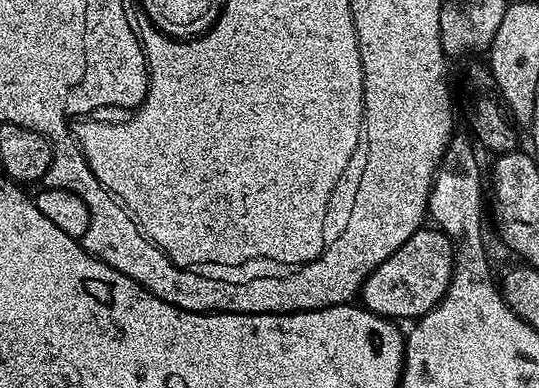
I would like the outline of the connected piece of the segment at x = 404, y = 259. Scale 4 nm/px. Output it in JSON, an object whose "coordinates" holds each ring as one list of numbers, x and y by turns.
{"coordinates":[[422,226,364,279,358,293,359,303,369,312,393,322,415,321,438,306,448,292,453,267,454,249,450,237,435,226]]}

